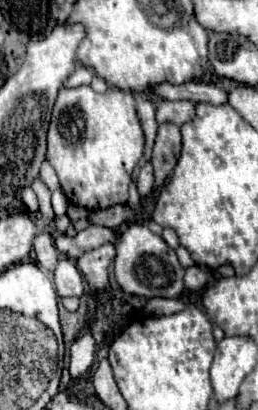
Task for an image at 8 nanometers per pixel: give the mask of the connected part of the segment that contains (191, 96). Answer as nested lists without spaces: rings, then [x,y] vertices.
[[[165,82],[161,86],[155,86],[153,94],[165,100],[189,100],[193,104],[199,104],[199,102],[209,102],[215,106],[227,104],[227,92],[211,82],[189,82],[181,86],[173,86]]]

